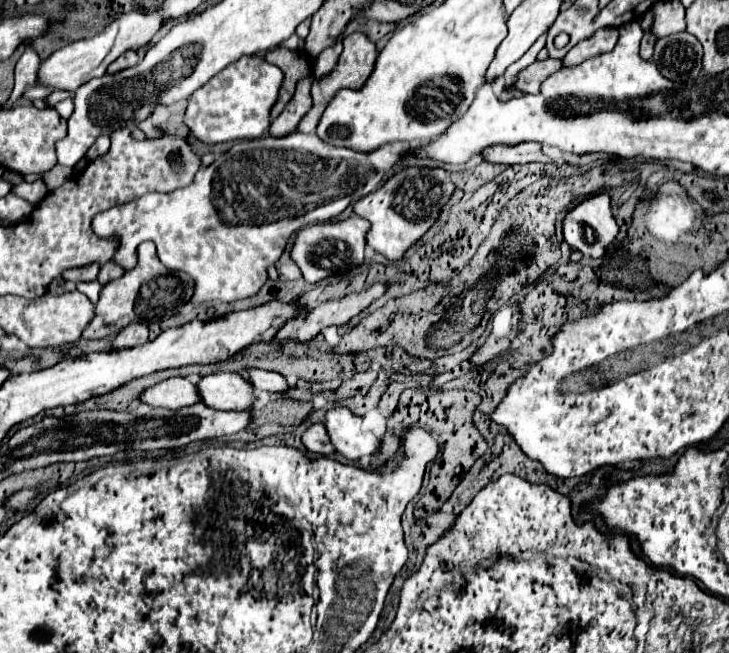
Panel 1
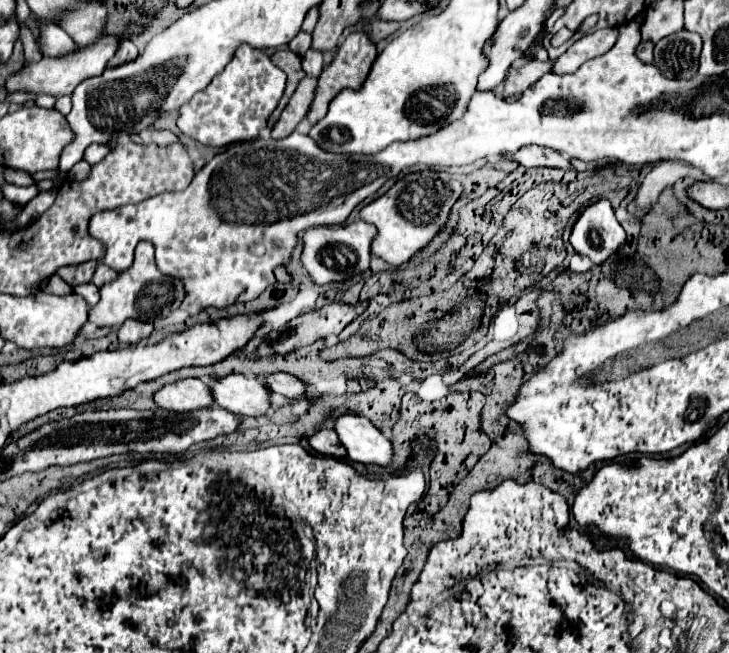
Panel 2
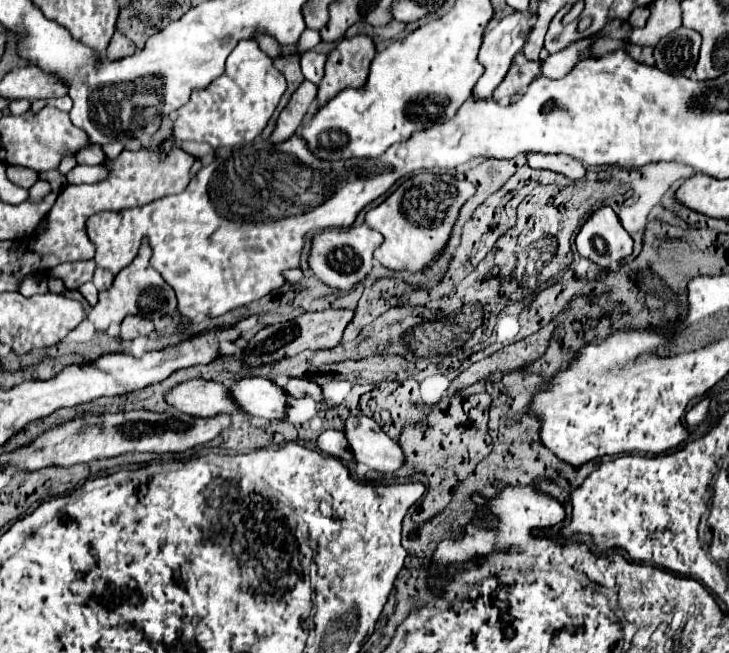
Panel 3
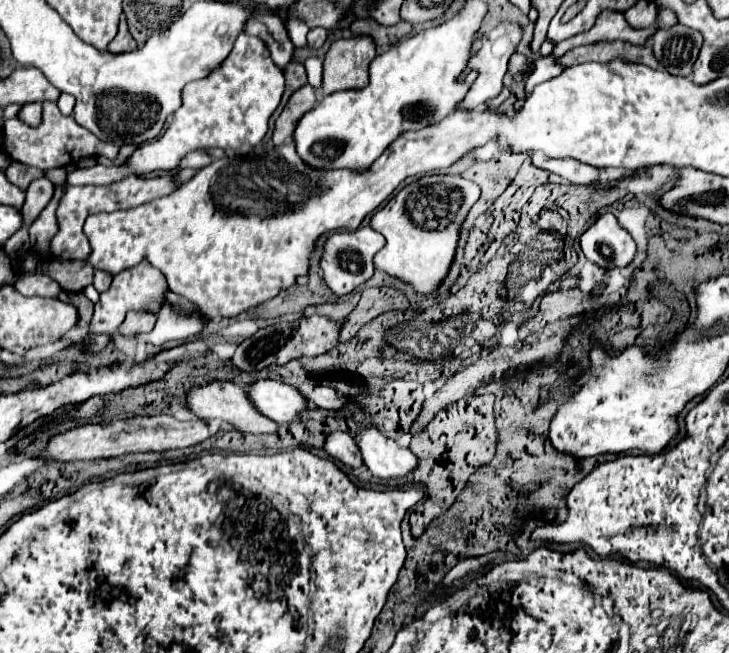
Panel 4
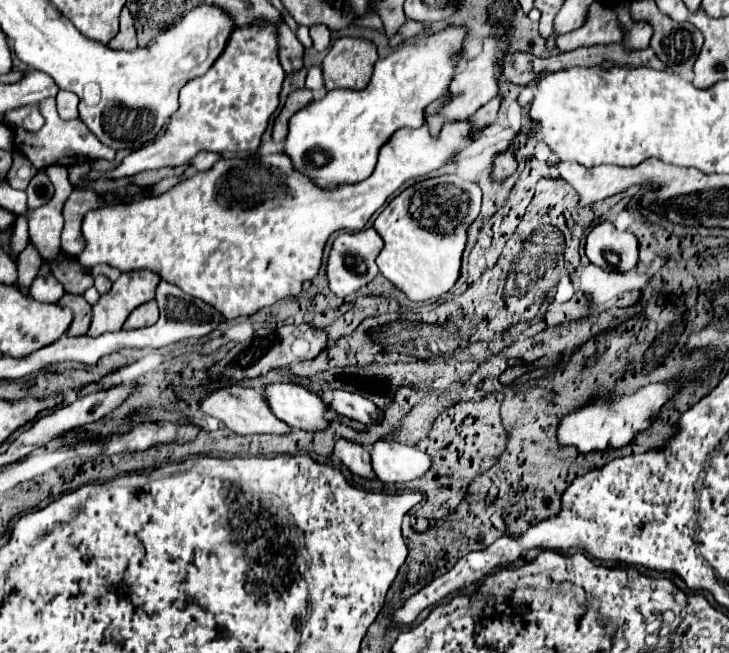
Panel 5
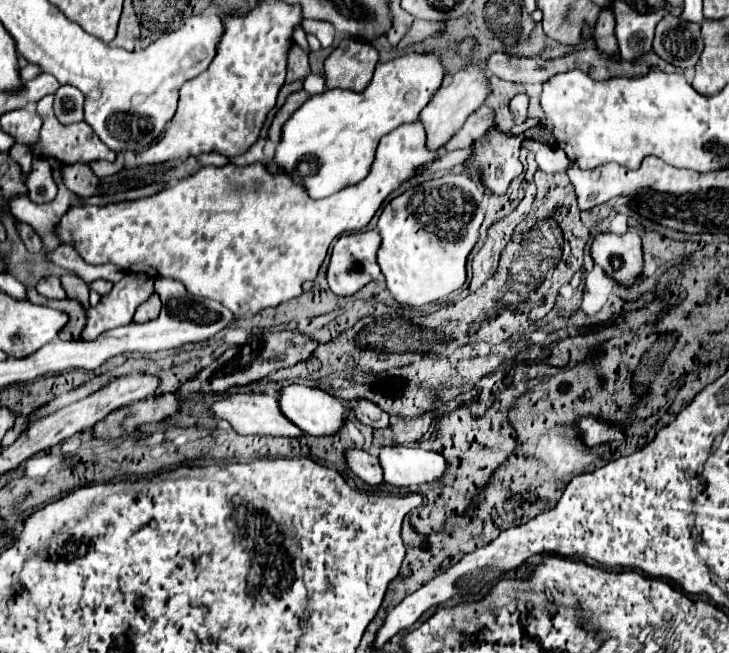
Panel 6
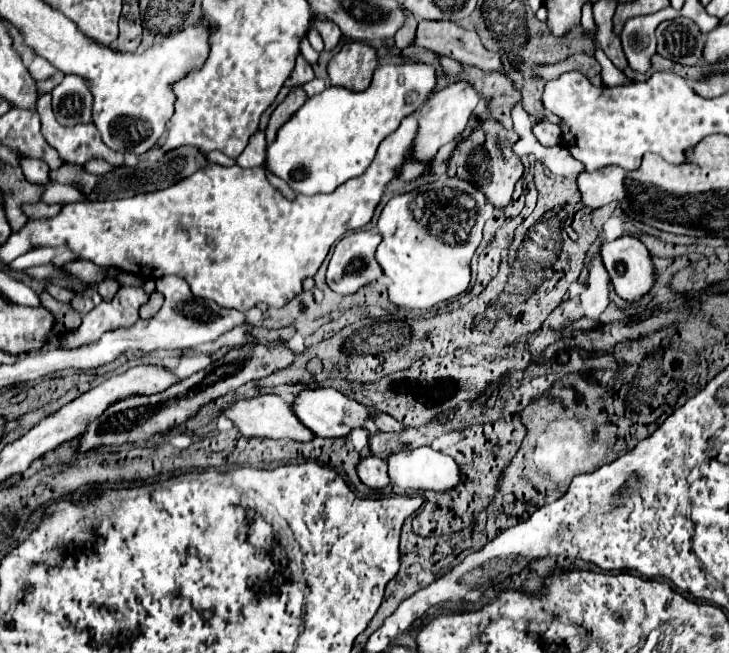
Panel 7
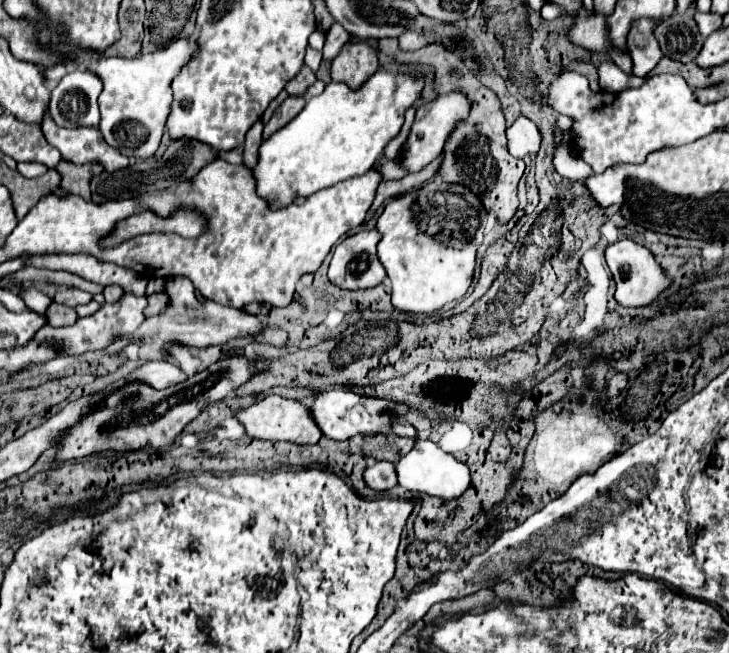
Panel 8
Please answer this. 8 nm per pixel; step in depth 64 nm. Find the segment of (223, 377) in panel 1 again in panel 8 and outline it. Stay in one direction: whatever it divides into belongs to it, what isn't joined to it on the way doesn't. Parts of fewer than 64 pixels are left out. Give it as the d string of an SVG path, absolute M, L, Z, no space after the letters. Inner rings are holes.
M328 390L320 392L314 398L314 404L310 406L312 416L316 424L320 426L322 434L330 440L350 440L358 434L362 436L378 436L378 434L388 434L392 430L392 424L396 418L402 414L408 414L412 406L406 404L396 404L386 398L372 398L372 396L360 396L350 390Z

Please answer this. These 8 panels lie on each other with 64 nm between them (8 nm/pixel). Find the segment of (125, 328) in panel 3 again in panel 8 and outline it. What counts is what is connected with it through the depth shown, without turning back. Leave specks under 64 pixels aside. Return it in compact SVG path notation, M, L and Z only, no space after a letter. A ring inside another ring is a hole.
M162 292L162 294L152 294L148 296L148 306L146 306L146 316L156 316L160 314L164 308L166 308L166 302L168 302L168 296Z

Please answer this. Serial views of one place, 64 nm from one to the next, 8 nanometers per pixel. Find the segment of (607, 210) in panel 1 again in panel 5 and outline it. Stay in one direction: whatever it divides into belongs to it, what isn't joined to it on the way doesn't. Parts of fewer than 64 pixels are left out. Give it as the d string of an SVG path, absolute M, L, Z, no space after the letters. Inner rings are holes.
M602 222L586 238L586 256L608 272L628 272L638 264L638 238Z

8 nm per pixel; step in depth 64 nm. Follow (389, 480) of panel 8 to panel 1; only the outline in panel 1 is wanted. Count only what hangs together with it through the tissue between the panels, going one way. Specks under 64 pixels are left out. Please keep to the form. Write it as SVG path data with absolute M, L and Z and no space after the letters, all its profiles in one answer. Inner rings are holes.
M314 424L302 434L302 442L310 452L322 454L322 456L332 456L334 448L330 446L330 438L326 438L326 426L324 424Z

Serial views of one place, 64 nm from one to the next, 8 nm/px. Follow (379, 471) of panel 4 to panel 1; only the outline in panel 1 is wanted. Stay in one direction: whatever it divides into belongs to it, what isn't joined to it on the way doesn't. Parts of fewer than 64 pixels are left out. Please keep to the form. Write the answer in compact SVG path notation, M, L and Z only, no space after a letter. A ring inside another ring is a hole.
M336 408L326 414L326 428L330 440L342 456L348 460L360 460L366 456L380 454L382 438L362 428L362 418L352 414L348 408Z

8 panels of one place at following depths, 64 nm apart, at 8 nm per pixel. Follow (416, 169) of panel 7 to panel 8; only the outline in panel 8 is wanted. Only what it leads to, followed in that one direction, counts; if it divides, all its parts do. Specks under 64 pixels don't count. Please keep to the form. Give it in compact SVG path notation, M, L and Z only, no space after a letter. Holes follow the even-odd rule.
M380 158L374 164L374 168L382 170L382 178L386 178L386 180L398 180L398 178L402 178L406 174L406 170L400 168L400 162L398 160L390 160L390 158Z

